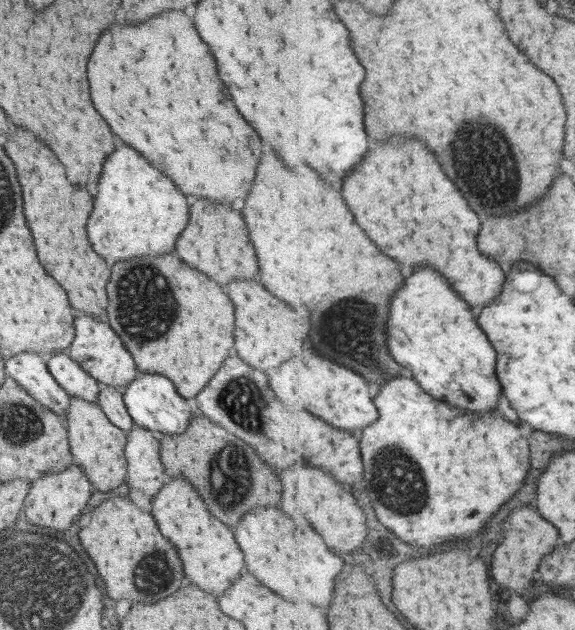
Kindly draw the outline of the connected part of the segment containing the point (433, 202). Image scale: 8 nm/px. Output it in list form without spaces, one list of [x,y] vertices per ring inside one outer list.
[[[411,138],[381,144],[367,156],[367,164],[347,178],[343,194],[359,224],[371,232],[371,238],[387,256],[413,268],[439,268],[473,308],[489,306],[503,294],[508,273],[477,246],[483,226],[479,214],[421,140]]]

